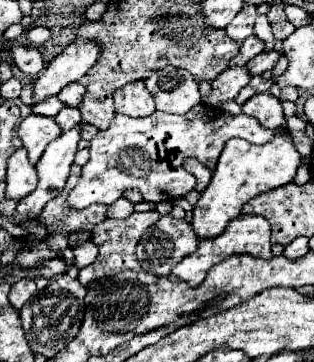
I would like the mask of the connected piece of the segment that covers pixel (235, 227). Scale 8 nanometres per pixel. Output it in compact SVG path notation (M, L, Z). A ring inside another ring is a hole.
M240 215L236 219L230 221L230 225L226 227L226 231L220 235L220 237L214 237L214 239L206 239L206 241L200 241L198 249L192 253L192 255L186 255L174 269L172 273L186 281L188 285L200 285L206 277L206 273L210 271L212 265L224 261L228 255L234 255L234 253L250 253L254 257L262 257L262 259L270 259L272 257L272 251L270 251L270 223L264 219L264 217L258 217L258 215Z

